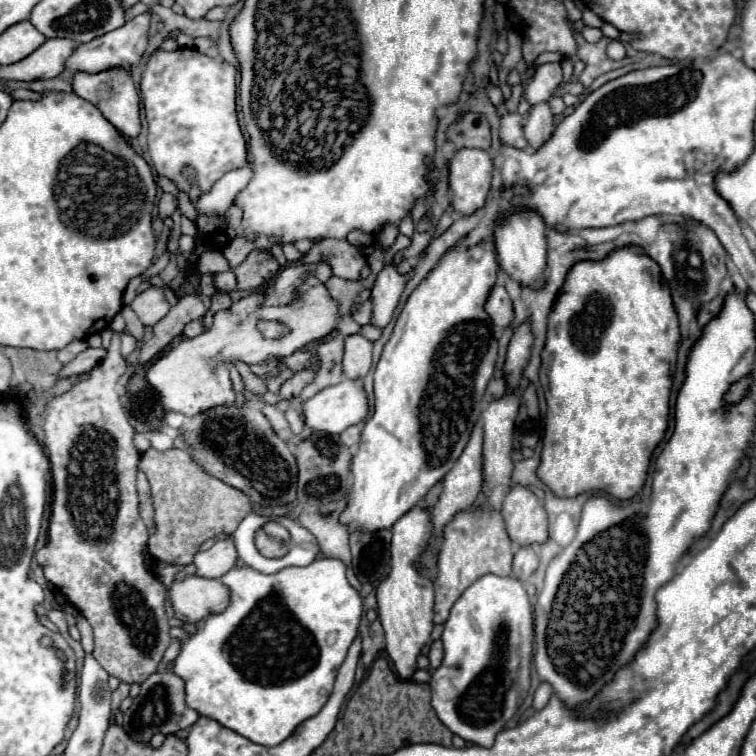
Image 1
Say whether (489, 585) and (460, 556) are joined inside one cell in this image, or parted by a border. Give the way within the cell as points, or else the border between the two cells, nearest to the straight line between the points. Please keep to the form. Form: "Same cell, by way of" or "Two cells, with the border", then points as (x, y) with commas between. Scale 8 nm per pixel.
Two cells, with the border (447, 620), (455, 602), (479, 578), (487, 574), (496, 574), (502, 577), (509, 576)

